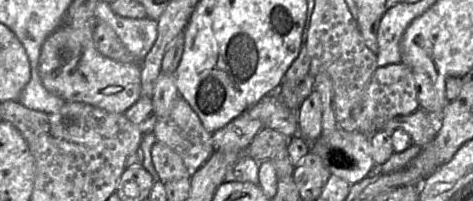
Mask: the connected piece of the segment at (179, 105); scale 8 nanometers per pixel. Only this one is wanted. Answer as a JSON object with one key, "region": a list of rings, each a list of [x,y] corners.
{"region":[[[180,95],[174,102],[170,113],[157,118],[153,134],[157,141],[165,144],[181,157],[190,175],[194,174],[214,151],[212,134],[205,129],[199,116]]]}

